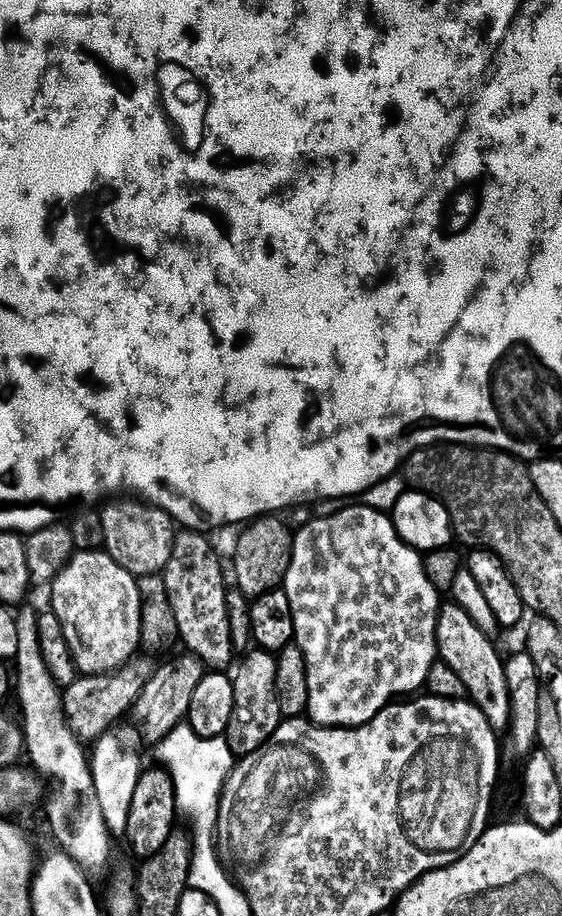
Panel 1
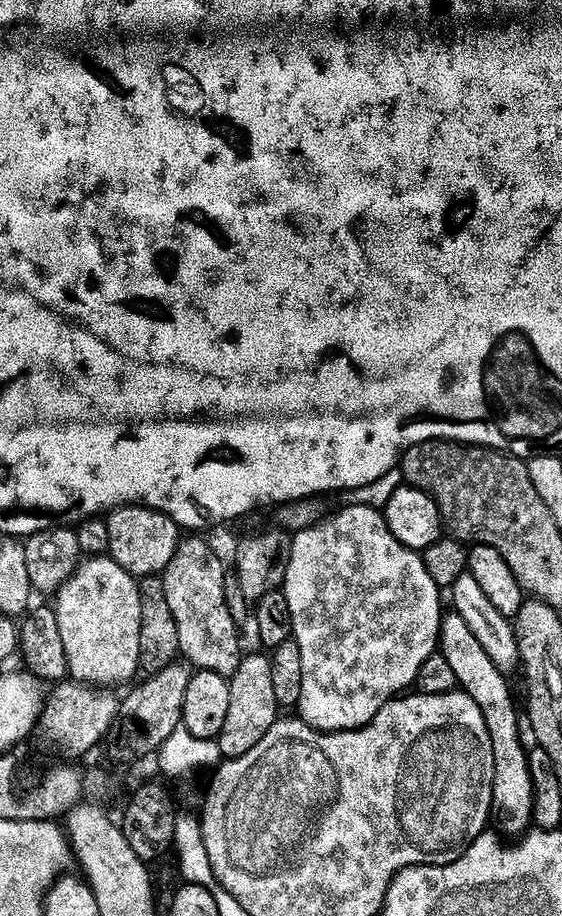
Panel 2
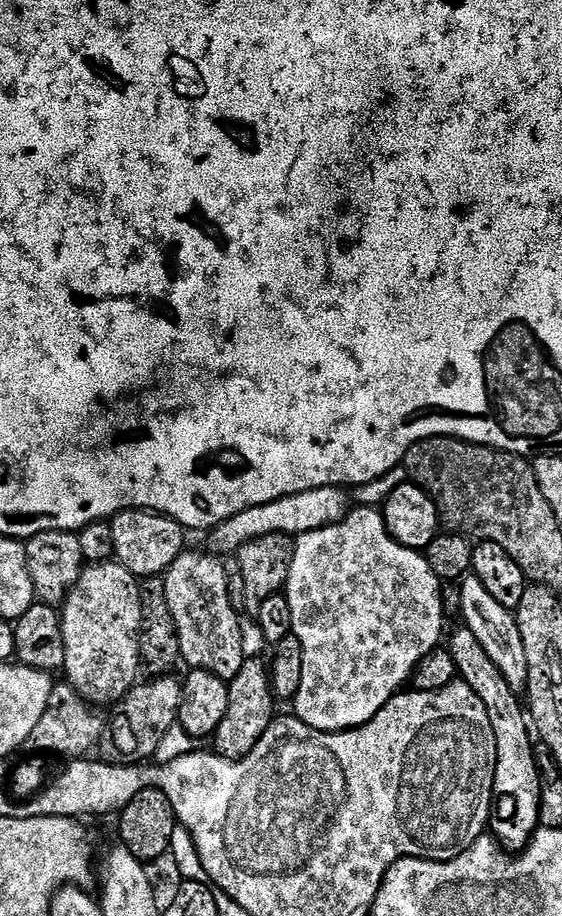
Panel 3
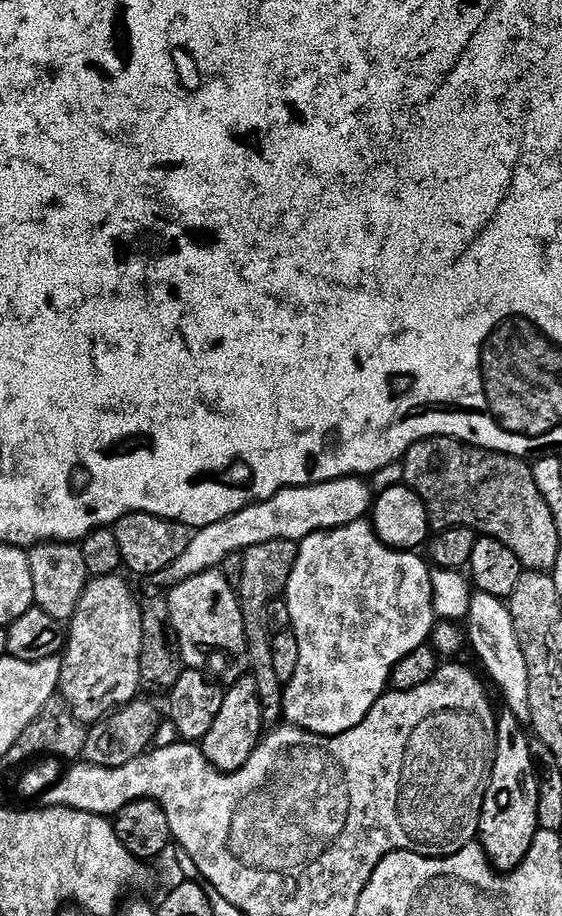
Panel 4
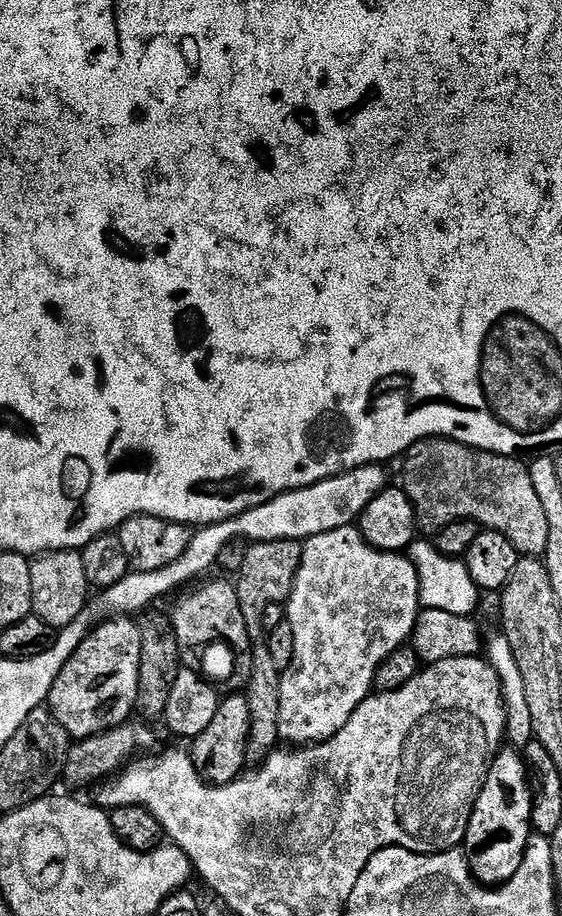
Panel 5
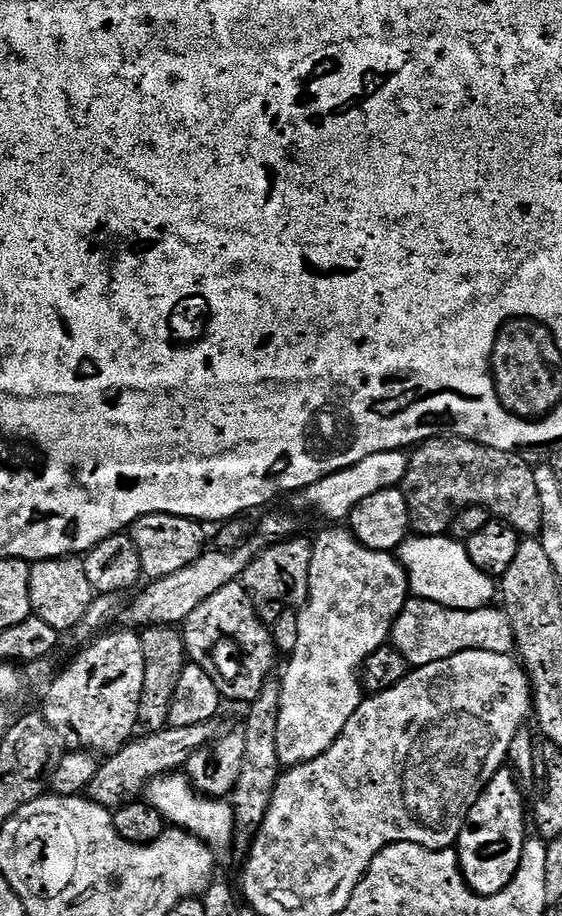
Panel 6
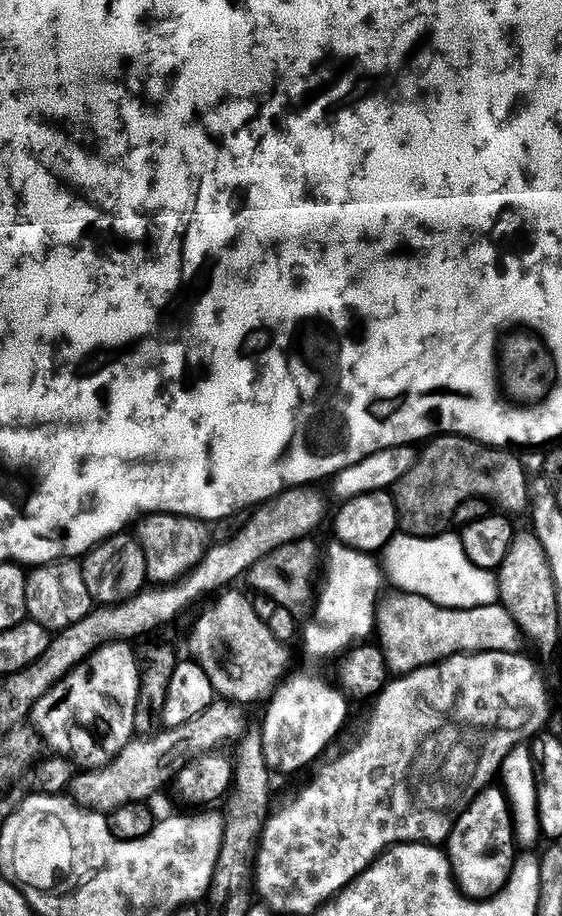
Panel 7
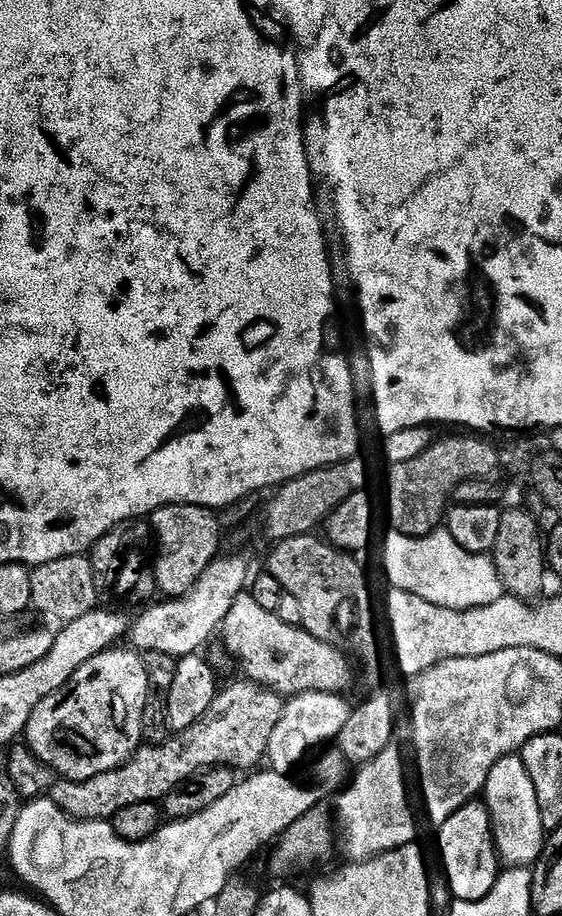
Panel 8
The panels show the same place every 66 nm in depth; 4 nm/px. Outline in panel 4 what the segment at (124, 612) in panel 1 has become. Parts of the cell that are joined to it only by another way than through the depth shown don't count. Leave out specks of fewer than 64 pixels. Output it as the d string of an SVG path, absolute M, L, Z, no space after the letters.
M123 575L115 576L98 576L89 579L86 590L82 594L82 598L78 602L78 610L72 615L70 623L66 628L66 647L62 653L62 674L60 675L59 695L62 697L63 703L66 705L72 717L80 721L81 725L92 726L97 722L103 721L112 715L117 708L124 707L131 700L137 699L138 693L141 691L140 683L140 655L142 654L142 610L140 609L140 600L132 597L132 588L123 580Z

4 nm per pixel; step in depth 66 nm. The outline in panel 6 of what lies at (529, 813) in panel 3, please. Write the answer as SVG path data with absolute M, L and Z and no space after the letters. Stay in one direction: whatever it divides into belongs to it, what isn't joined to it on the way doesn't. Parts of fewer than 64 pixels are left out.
M505 766L496 772L484 793L478 798L478 802L474 802L474 806L469 810L466 822L460 831L460 837L454 845L456 857L460 859L460 872L464 875L464 880L468 883L469 888L477 896L498 895L500 891L510 885L515 872L520 869L526 835L524 836L524 796L520 793L519 786L521 787L511 767Z

